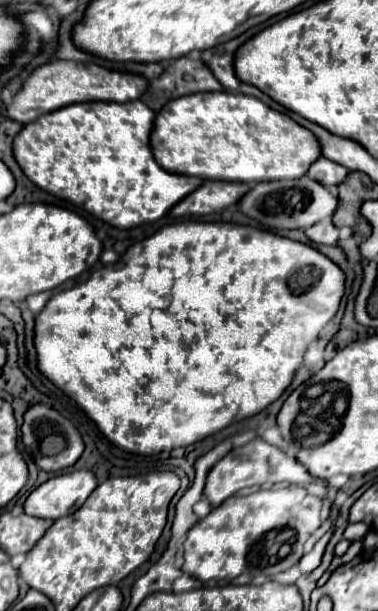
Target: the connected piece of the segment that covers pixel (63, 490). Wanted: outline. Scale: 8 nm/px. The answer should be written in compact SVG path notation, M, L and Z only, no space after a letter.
M75 470L49 478L37 486L25 500L23 508L29 516L57 520L81 508L89 494L97 488L97 478L91 470Z

